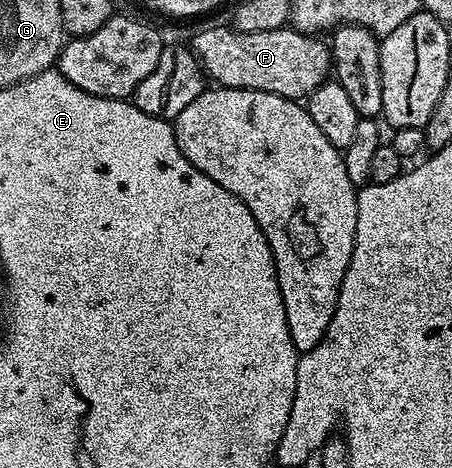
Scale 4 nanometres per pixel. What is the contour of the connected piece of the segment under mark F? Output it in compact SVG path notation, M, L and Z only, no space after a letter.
M285 27L274 31L239 33L237 29L204 29L190 48L209 82L225 89L253 89L300 101L311 97L318 86L329 80L332 50L319 36Z

